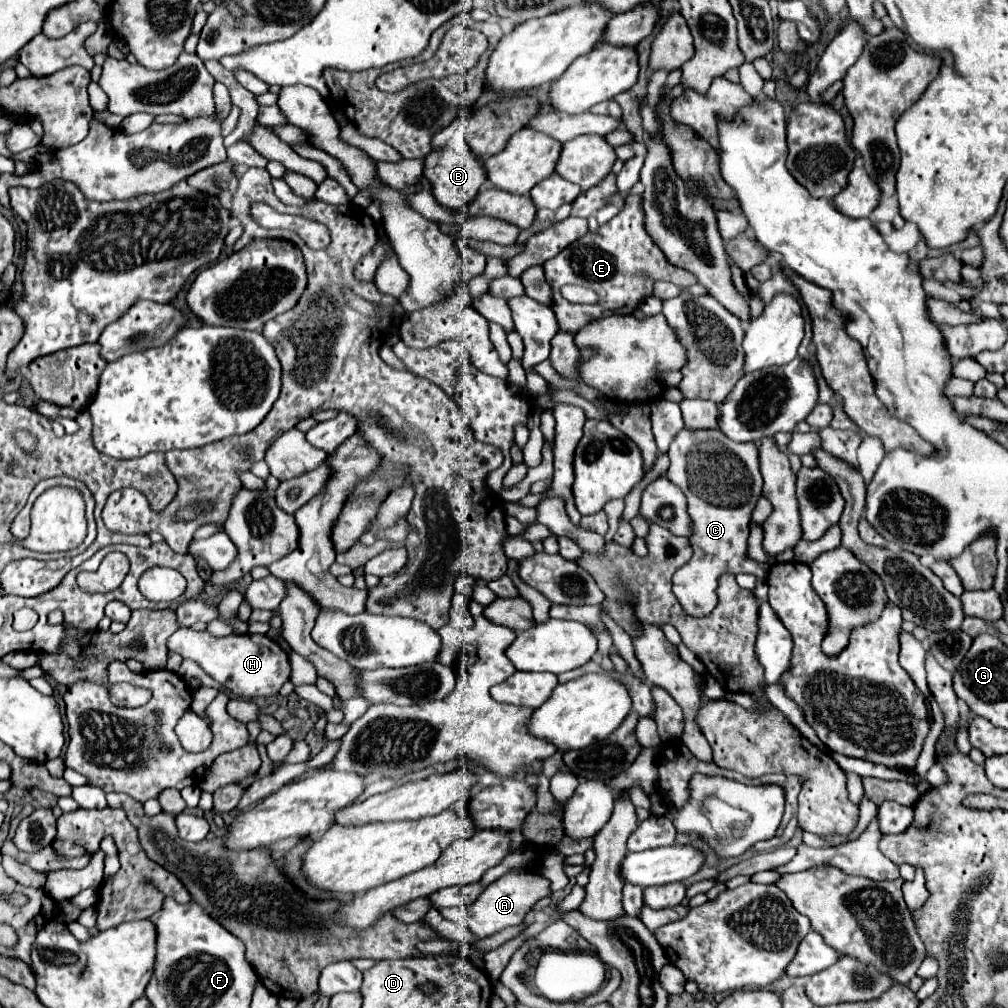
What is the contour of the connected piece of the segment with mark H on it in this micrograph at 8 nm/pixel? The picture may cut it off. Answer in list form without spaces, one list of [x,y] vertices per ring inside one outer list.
[[[180,628],[168,638],[168,650],[178,652],[182,658],[190,658],[200,664],[206,674],[224,684],[228,692],[238,698],[276,696],[282,684],[288,682],[292,674],[288,654],[272,638],[262,634],[216,638],[206,630],[194,632],[190,628]]]

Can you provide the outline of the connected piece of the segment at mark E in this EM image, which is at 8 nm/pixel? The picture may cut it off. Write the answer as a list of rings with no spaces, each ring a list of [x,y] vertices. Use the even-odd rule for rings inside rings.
[[[630,194],[624,198],[624,208],[610,222],[600,226],[596,232],[588,232],[578,238],[574,244],[564,248],[558,256],[544,264],[546,280],[554,290],[554,314],[558,316],[560,330],[578,332],[584,324],[606,318],[610,314],[632,314],[644,298],[652,294],[652,284],[656,280],[668,280],[680,286],[696,284],[696,278],[674,264],[670,264],[660,250],[660,246],[652,240],[652,236],[644,228],[644,210],[642,196]],[[640,274],[648,274],[648,278]],[[564,284],[580,284],[598,294],[596,304],[572,304],[562,298],[560,288]]]

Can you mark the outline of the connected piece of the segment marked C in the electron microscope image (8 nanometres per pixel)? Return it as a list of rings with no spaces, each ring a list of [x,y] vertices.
[[[684,428],[674,436],[668,458],[670,458],[670,468],[666,476],[684,492],[688,500],[686,510],[692,520],[690,544],[694,548],[692,560],[686,566],[678,568],[674,574],[674,594],[690,616],[706,616],[714,610],[718,602],[716,586],[718,586],[718,576],[722,572],[730,572],[730,574],[744,572],[744,574],[754,574],[756,578],[764,578],[770,570],[768,564],[752,562],[746,556],[752,510],[758,498],[762,496],[762,476],[758,470],[758,446],[756,442],[734,442],[720,428],[712,428],[712,430],[686,430]]]

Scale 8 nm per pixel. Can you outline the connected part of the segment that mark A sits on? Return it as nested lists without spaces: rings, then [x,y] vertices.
[[[514,870],[508,872],[506,876],[502,876],[500,880],[492,882],[482,896],[468,906],[468,916],[466,916],[466,924],[470,926],[470,930],[478,936],[478,938],[486,938],[492,936],[508,926],[516,926],[524,920],[524,916],[528,914],[528,910],[544,896],[550,894],[548,890],[550,882],[546,878],[542,878],[536,872],[528,872],[528,870]]]

